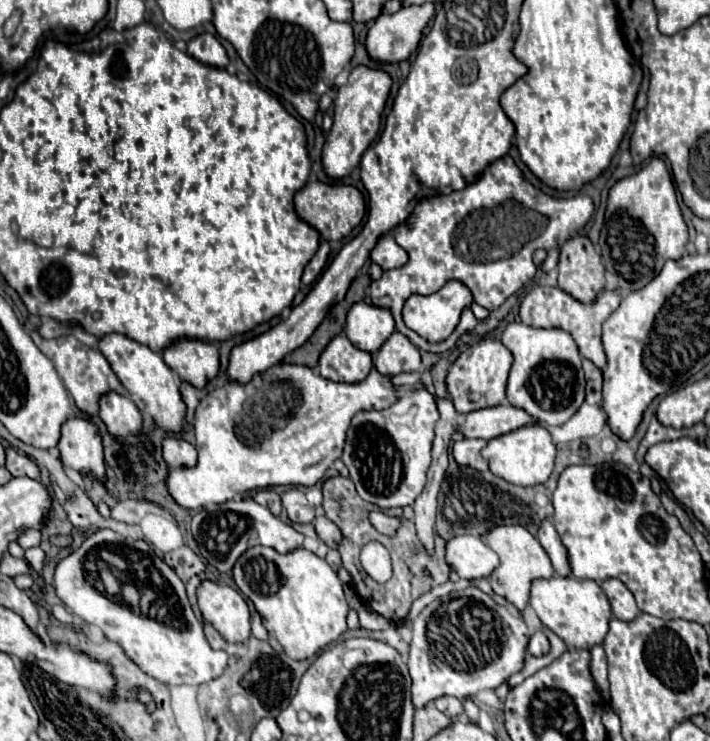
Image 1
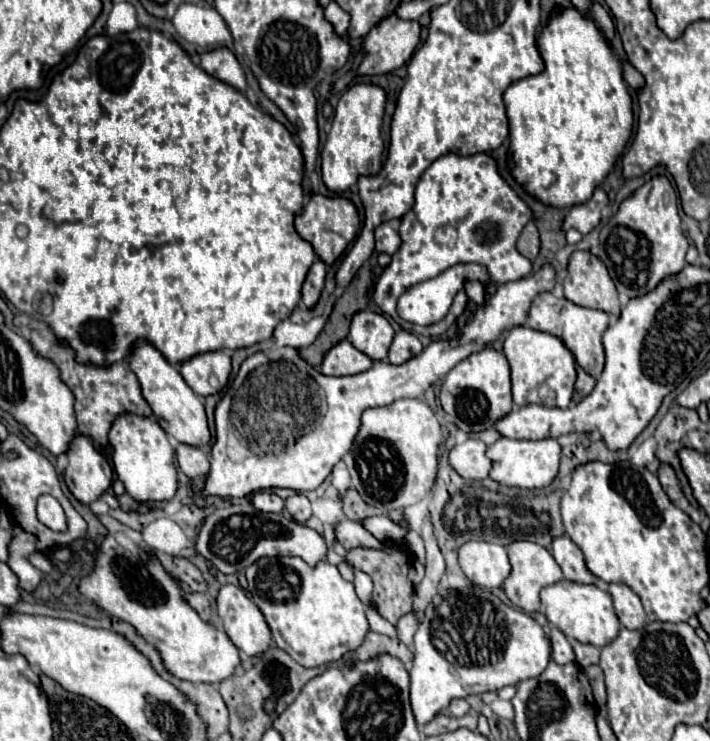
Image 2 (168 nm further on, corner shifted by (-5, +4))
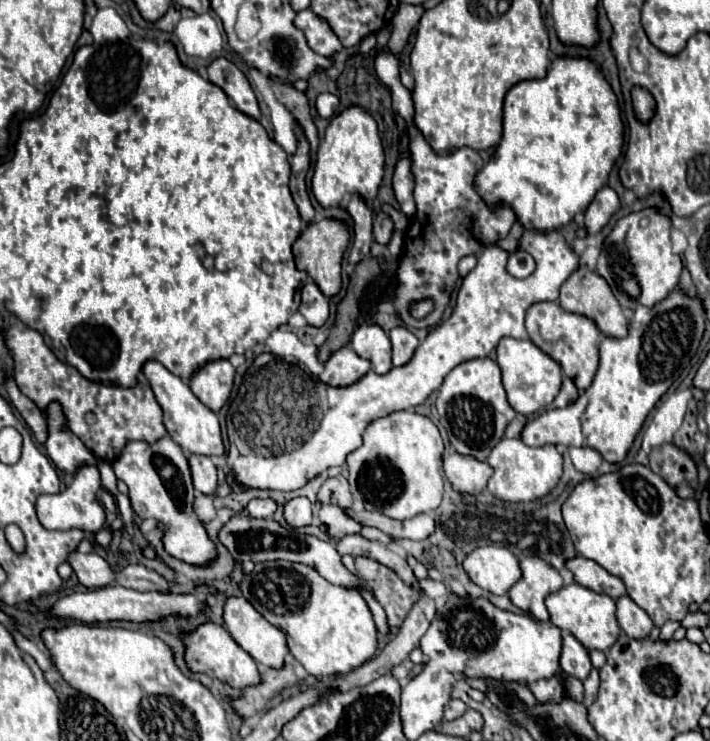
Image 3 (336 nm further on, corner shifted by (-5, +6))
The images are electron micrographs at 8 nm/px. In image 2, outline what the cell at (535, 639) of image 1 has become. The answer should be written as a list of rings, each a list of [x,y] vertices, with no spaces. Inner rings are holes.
[[[551,629],[547,633],[549,637],[549,643],[551,643],[551,657],[559,663],[559,665],[565,665],[565,663],[575,663],[575,655],[573,655],[573,647],[571,643],[567,641],[567,637],[559,631],[559,629]]]

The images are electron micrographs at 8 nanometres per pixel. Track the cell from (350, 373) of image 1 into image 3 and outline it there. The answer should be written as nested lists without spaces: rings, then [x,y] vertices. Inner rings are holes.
[[[343,347],[329,357],[319,379],[331,387],[347,387],[357,383],[369,369],[371,363],[367,359],[361,359],[359,355],[355,355],[355,351]]]

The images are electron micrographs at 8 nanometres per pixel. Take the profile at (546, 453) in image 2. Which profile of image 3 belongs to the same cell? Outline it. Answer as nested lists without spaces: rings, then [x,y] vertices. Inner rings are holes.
[[[501,439],[501,443],[491,451],[487,463],[493,467],[493,475],[489,479],[489,491],[501,501],[535,501],[545,497],[561,479],[563,459],[555,445],[529,447],[521,439]]]

